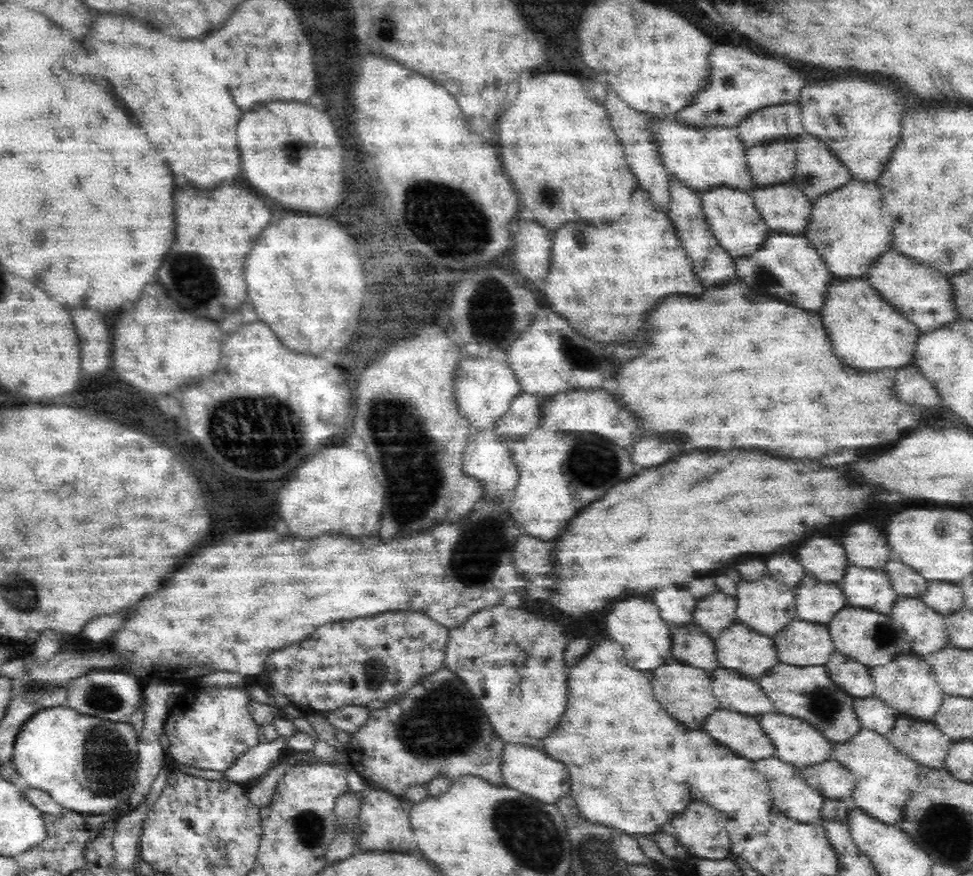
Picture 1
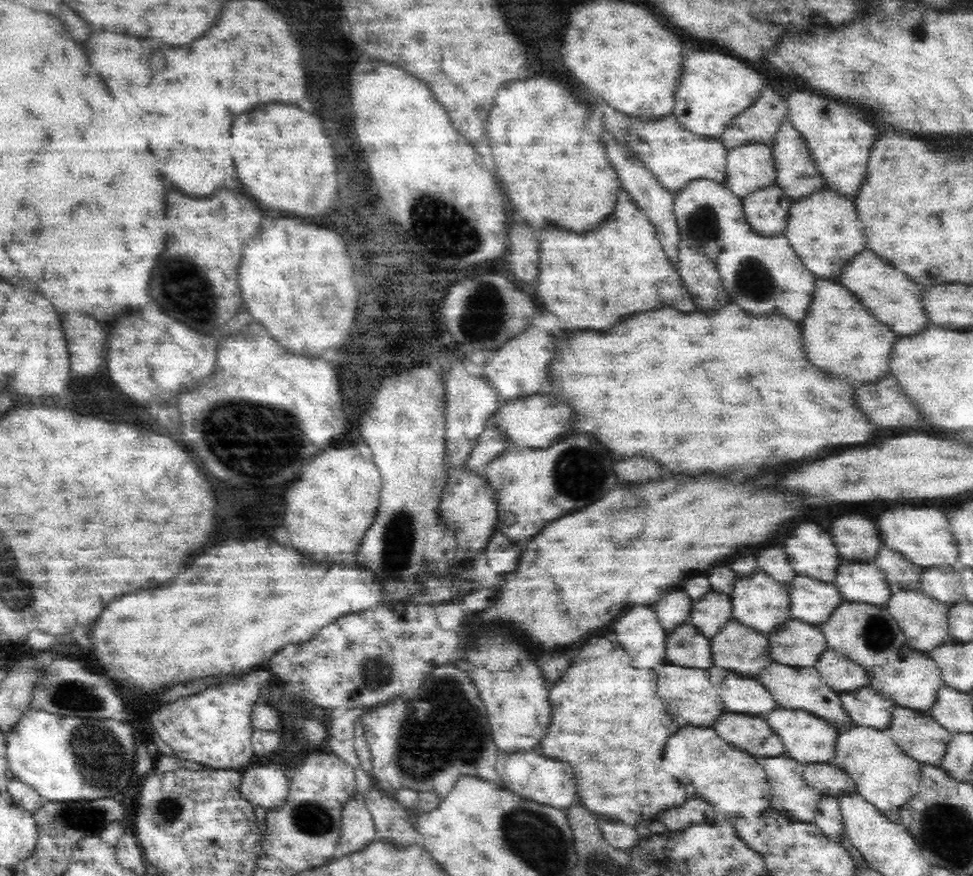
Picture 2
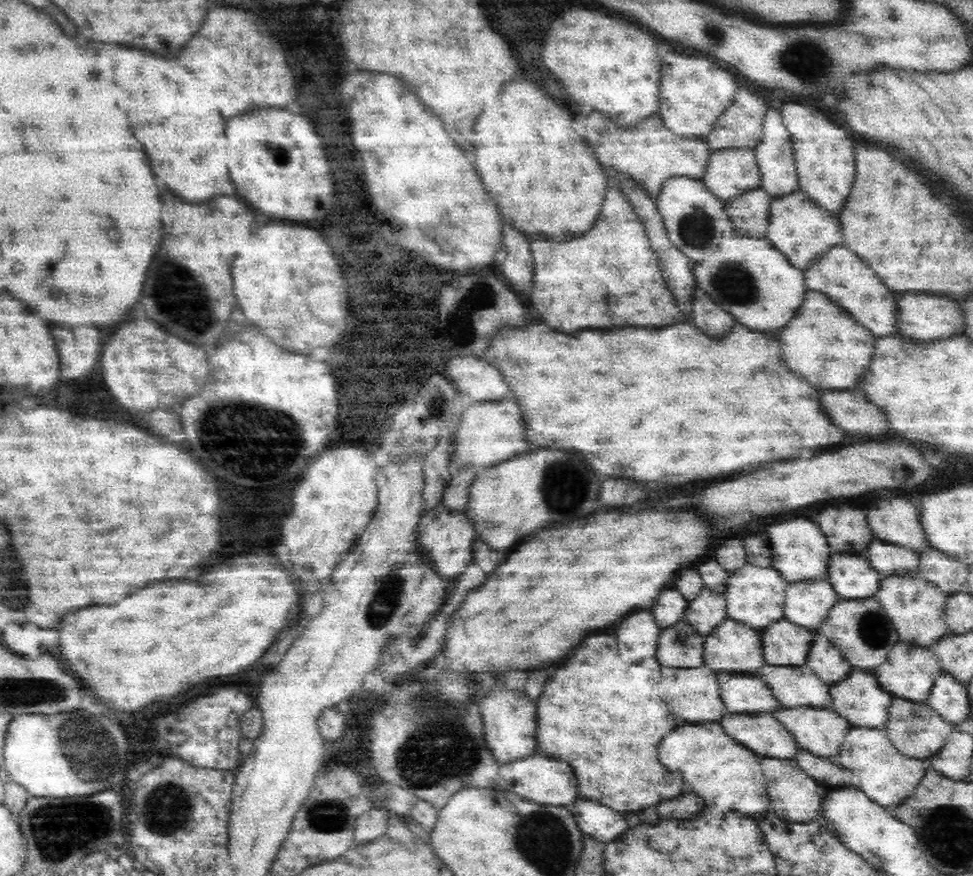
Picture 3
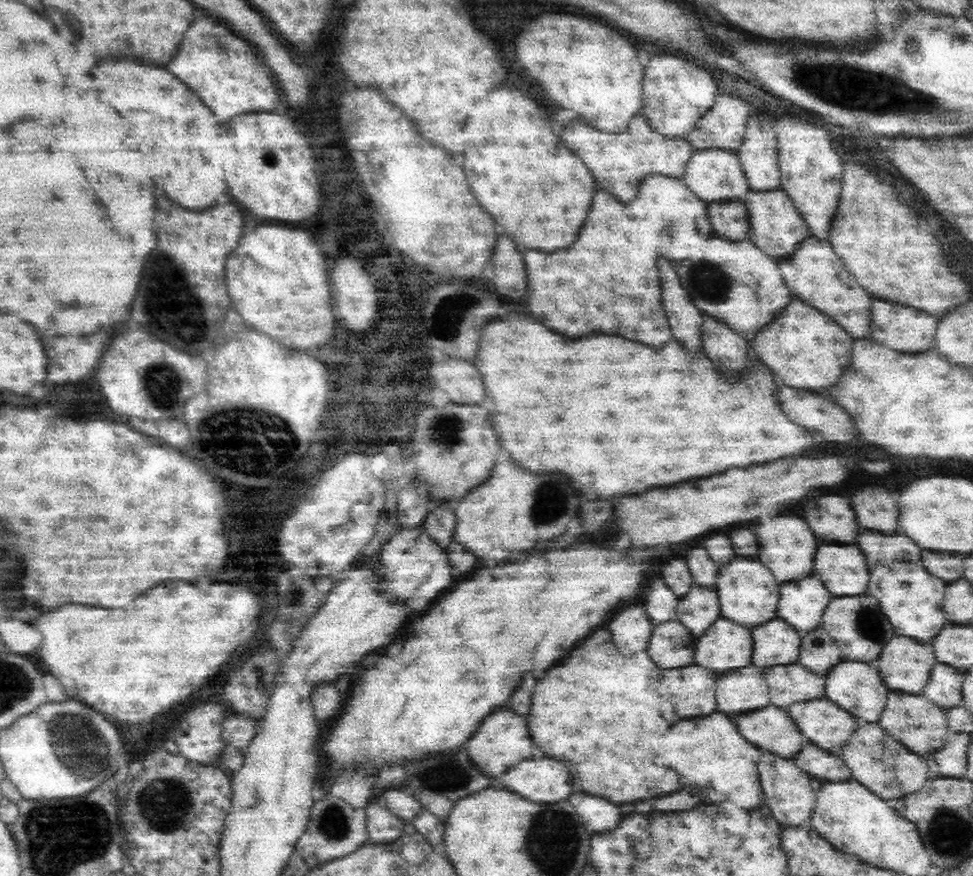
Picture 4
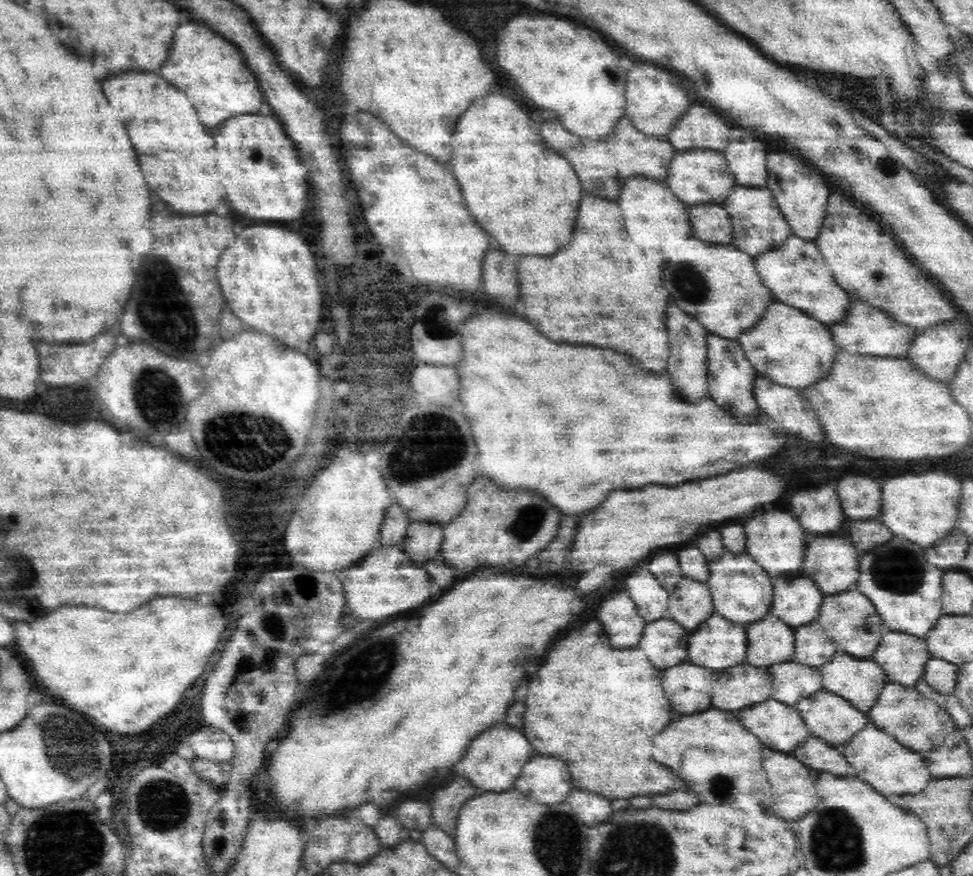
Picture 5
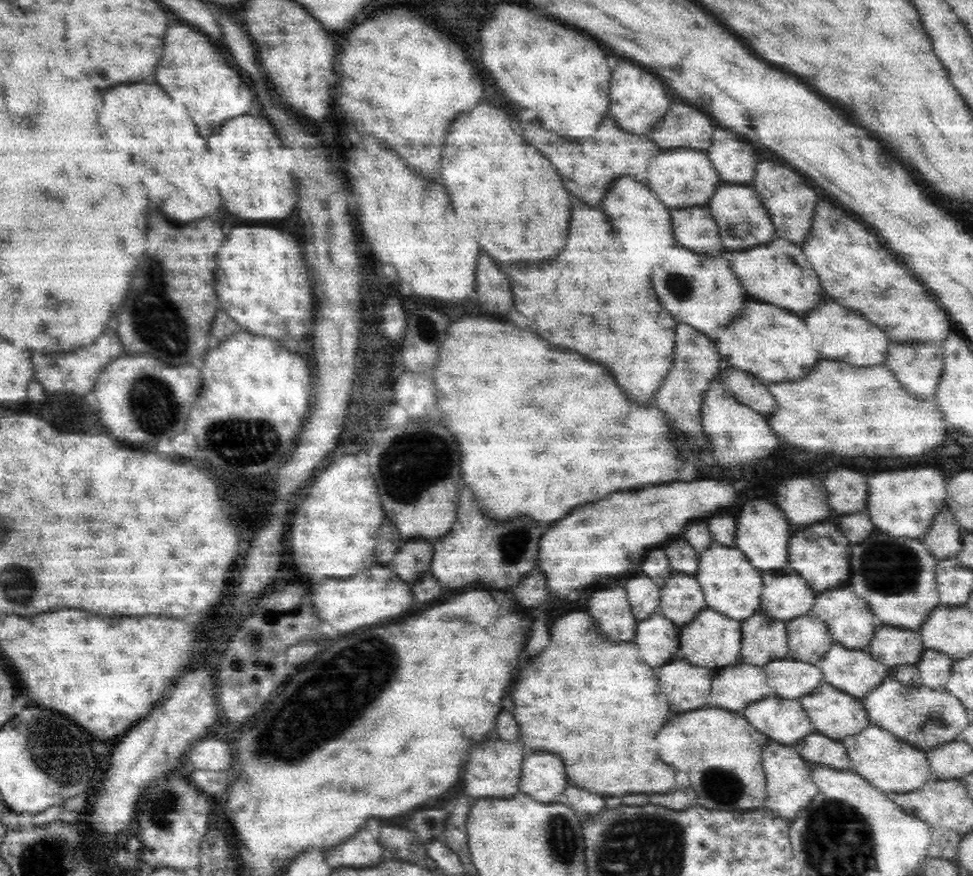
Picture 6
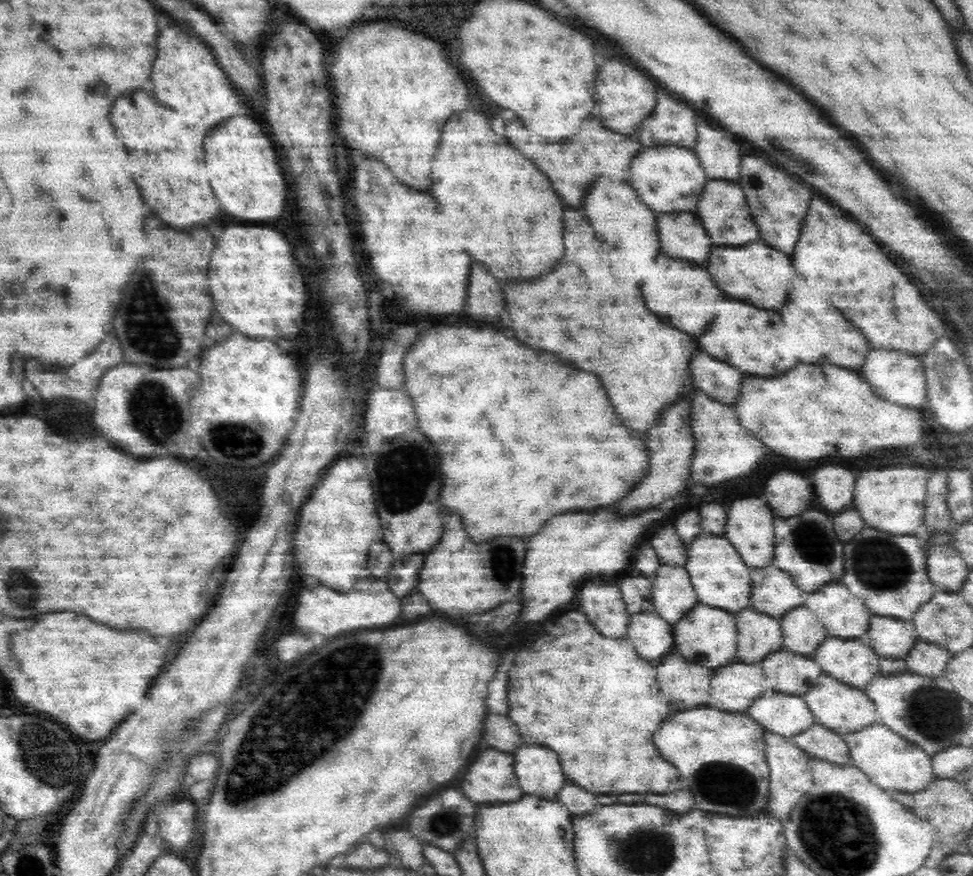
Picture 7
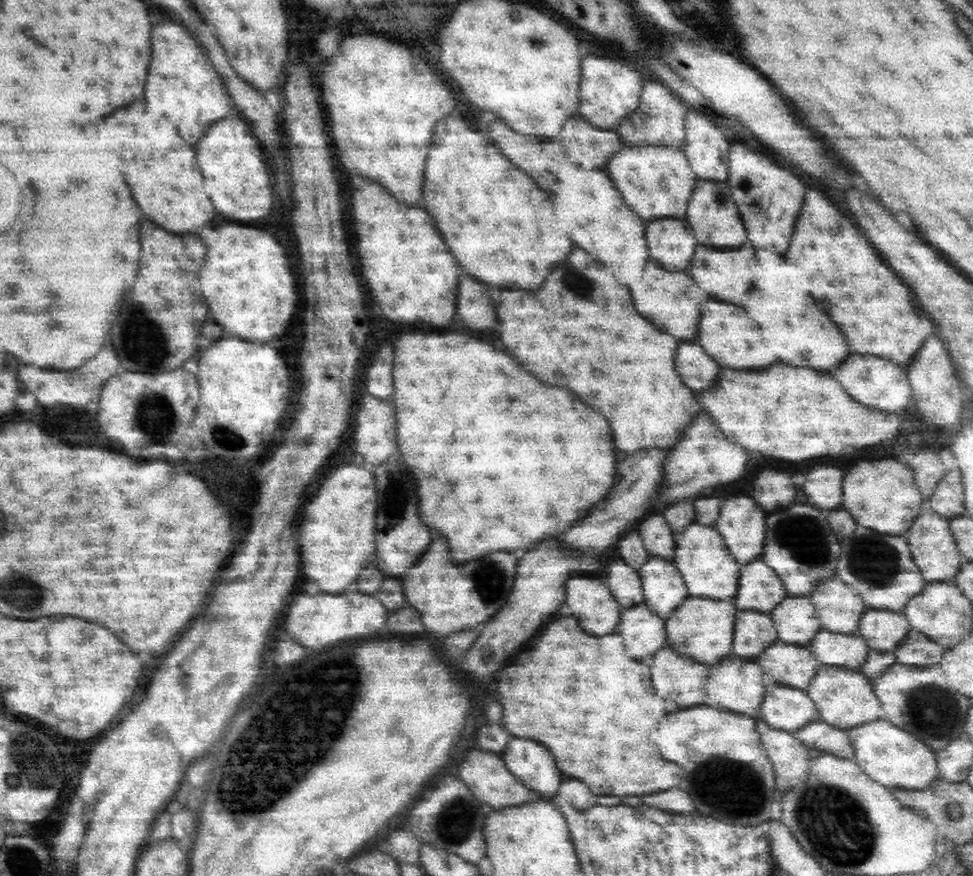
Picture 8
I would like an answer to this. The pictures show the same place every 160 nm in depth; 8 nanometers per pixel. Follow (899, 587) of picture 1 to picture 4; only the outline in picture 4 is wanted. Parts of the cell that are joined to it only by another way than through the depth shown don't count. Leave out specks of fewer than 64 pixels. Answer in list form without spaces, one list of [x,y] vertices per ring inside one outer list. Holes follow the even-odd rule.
[[[865,529],[860,535],[858,546],[871,567],[890,563],[920,563],[921,546],[904,532],[890,536]]]

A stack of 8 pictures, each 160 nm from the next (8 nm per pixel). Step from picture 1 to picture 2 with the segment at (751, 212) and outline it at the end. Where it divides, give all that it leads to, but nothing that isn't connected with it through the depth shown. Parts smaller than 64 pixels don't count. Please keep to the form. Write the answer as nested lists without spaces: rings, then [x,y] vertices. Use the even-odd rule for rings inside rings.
[[[709,179],[696,181],[680,192],[675,199],[679,236],[690,241],[708,256],[717,257],[726,248],[734,248],[756,234],[749,223],[743,198],[732,193],[722,183]]]

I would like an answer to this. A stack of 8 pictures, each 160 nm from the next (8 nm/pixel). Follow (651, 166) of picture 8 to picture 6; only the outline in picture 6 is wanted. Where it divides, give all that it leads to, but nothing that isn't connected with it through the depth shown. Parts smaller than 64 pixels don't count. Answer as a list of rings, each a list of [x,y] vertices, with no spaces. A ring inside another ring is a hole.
[[[676,148],[663,151],[658,164],[650,171],[647,183],[668,206],[679,208],[708,205],[714,194],[718,194],[718,187],[724,184],[724,181],[706,150]]]

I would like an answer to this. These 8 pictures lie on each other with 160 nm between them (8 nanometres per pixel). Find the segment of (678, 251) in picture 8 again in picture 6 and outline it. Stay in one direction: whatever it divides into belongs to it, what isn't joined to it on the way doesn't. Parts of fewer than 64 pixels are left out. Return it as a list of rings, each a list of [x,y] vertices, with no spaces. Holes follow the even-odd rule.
[[[708,205],[672,208],[671,213],[678,244],[708,254],[726,250],[720,226]]]

